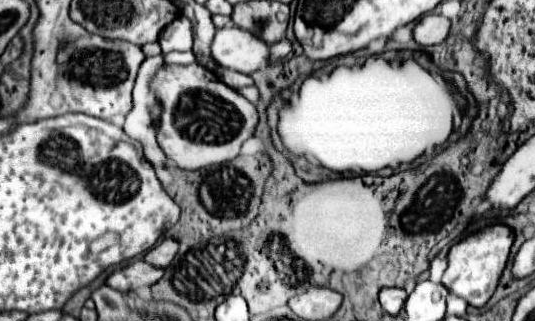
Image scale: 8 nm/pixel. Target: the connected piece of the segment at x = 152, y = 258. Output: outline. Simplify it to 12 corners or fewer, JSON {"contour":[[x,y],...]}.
{"contour":[[172,238],[160,242],[142,256],[142,260],[166,268],[178,252]]}

